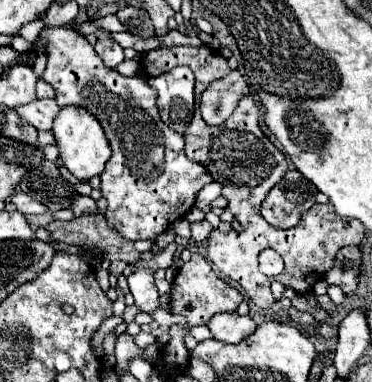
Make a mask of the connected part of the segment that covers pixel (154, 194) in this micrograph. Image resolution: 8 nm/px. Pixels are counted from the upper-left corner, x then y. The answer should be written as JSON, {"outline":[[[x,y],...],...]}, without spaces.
{"outline":[[[43,28],[39,34],[45,44],[45,52],[47,52],[47,68],[43,74],[43,80],[49,82],[57,96],[57,104],[61,108],[65,108],[67,104],[75,104],[75,106],[85,106],[91,114],[95,114],[95,118],[101,122],[109,144],[113,148],[113,156],[109,158],[109,162],[105,164],[105,170],[101,172],[101,192],[103,198],[107,198],[109,208],[105,212],[105,220],[109,222],[109,226],[113,230],[117,230],[121,236],[125,236],[127,240],[155,240],[161,232],[165,232],[175,220],[183,218],[193,202],[197,192],[205,186],[211,184],[213,178],[211,174],[205,170],[205,166],[191,162],[185,156],[183,150],[183,136],[173,132],[161,118],[157,112],[157,90],[153,90],[143,78],[133,76],[121,76],[117,70],[109,70],[101,58],[95,54],[93,46],[87,42],[85,36],[81,36],[77,30],[73,28]]]}

